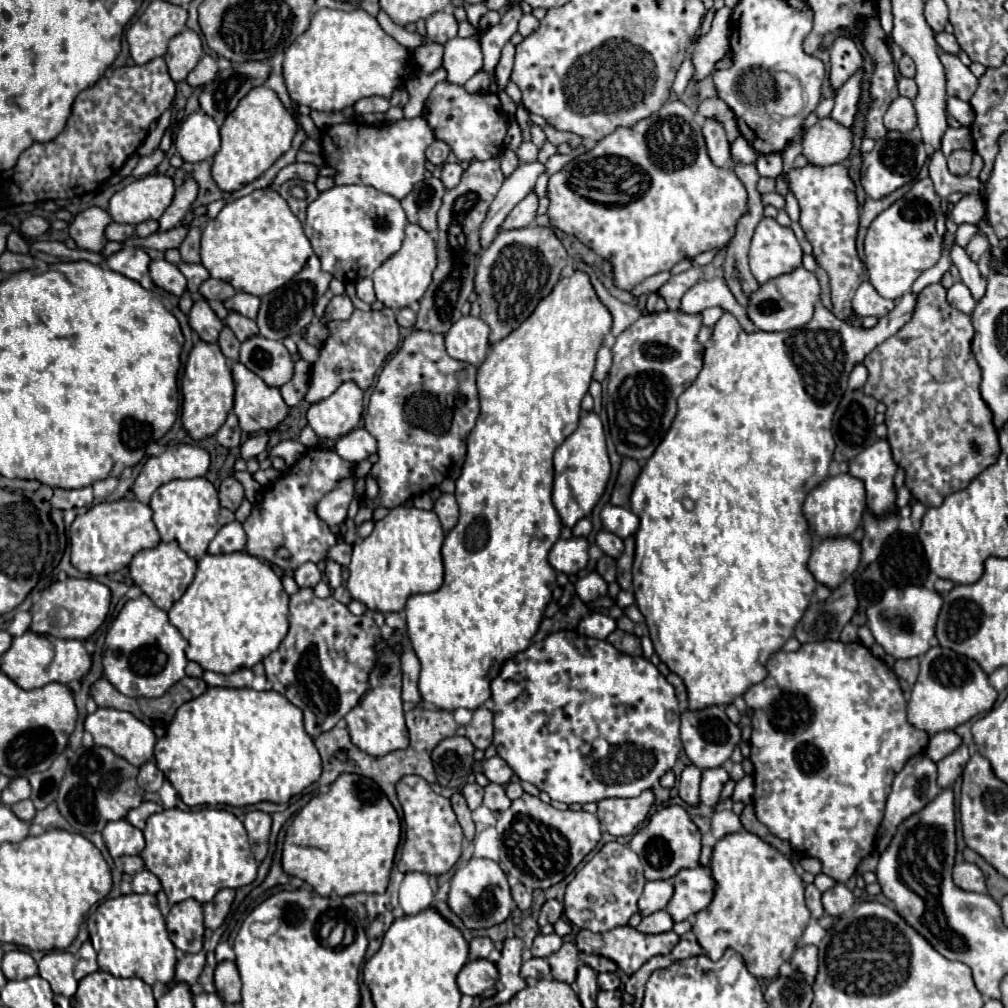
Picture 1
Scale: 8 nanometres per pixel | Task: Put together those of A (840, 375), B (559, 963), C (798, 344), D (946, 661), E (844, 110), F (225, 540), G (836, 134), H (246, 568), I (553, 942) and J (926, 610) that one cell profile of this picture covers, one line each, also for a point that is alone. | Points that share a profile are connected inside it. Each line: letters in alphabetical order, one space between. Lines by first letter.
A C
B
D
E
F
G
H
I
J

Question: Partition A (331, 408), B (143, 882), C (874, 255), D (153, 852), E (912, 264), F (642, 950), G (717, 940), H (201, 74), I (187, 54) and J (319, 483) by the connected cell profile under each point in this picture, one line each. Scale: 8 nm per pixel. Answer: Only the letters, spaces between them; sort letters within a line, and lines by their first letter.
A
B
C E
D
F
G
H
I
J

